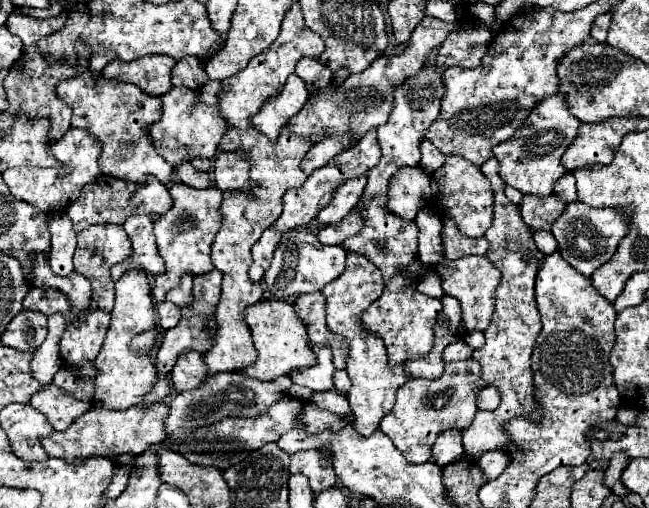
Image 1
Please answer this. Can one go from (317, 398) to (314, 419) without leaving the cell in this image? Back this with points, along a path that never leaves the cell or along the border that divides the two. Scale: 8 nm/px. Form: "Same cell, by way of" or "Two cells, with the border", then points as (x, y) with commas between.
Two cells, with the border (307, 402), (316, 405), (317, 409), (327, 410), (327, 413), (334, 413), (335, 417), (341, 419), (351, 419)

